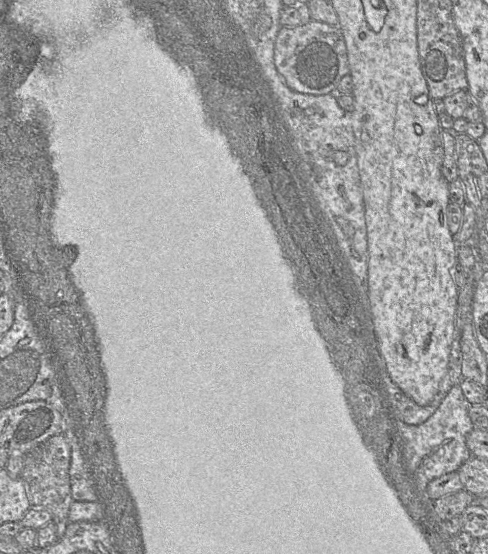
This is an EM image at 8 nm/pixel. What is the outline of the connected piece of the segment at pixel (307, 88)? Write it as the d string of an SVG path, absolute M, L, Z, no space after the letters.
M314 20L302 26L281 27L275 41L274 61L287 85L304 94L336 94L340 80L349 74L347 47L339 26Z

